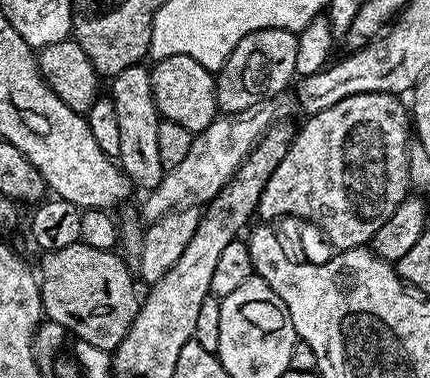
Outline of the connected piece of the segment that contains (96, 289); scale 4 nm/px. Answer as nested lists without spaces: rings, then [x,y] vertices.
[[[78,241],[72,246],[64,246],[61,250],[43,253],[40,270],[38,269],[39,288],[42,291],[42,309],[45,317],[51,323],[64,326],[82,341],[109,352],[118,348],[140,307],[140,296],[136,294],[135,277],[131,267],[129,270],[118,254],[112,250],[98,250],[94,246],[88,246],[82,241]]]

